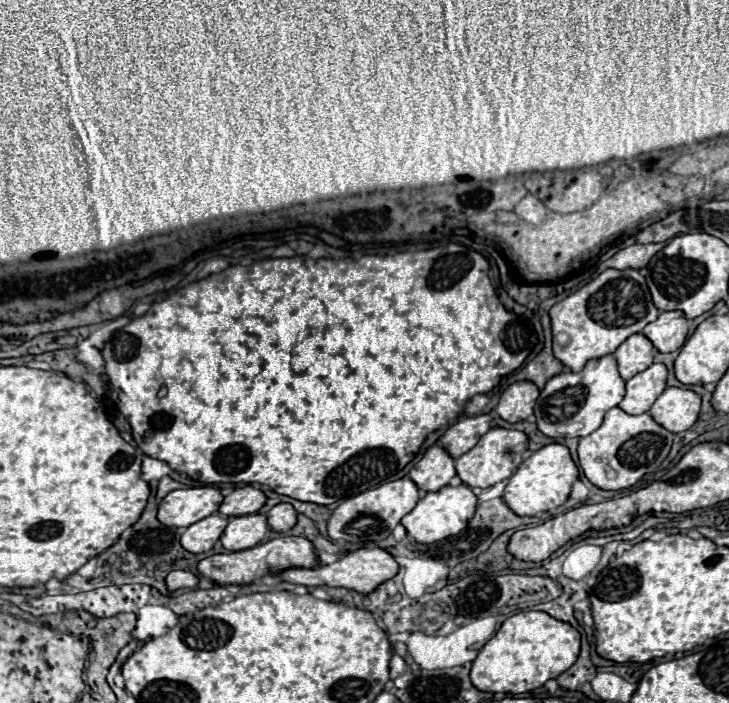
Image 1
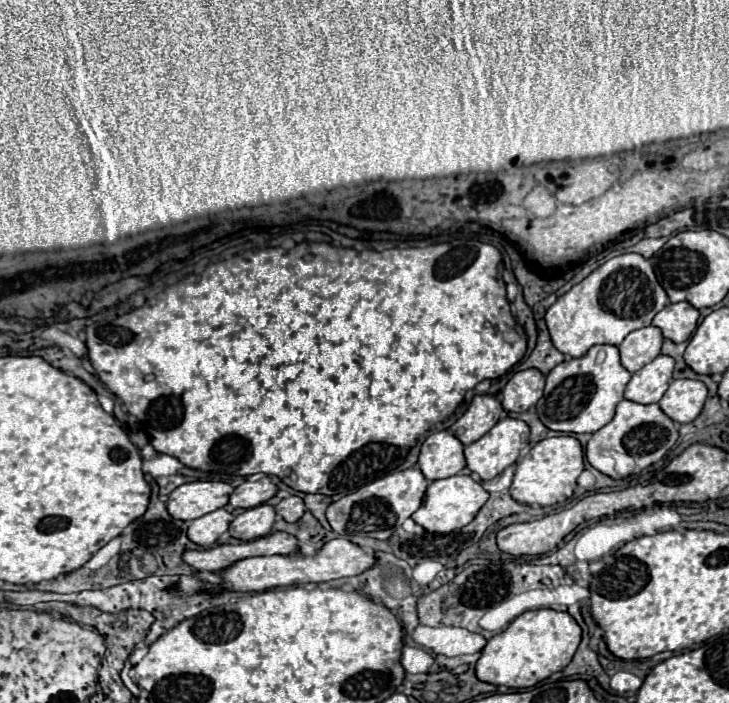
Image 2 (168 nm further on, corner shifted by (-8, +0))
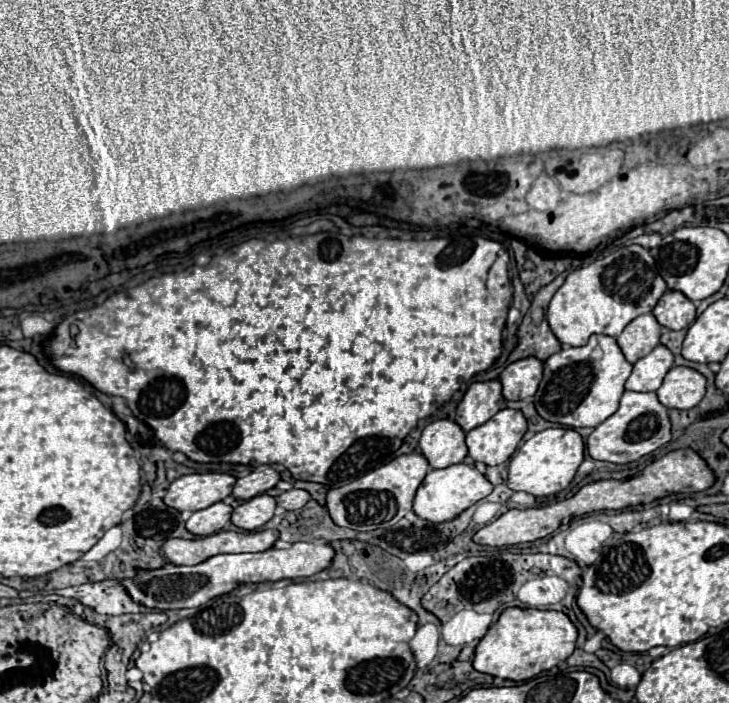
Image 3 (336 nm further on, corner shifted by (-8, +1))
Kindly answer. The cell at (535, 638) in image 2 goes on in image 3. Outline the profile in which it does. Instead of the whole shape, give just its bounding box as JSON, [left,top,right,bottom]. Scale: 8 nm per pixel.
[474,609,576,683]

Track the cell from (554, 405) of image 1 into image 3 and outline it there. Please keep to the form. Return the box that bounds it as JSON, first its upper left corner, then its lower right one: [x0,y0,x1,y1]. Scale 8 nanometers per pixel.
[534,335,632,429]

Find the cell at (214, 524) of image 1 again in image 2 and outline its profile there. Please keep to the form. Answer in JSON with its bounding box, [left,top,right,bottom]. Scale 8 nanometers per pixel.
[188,508,234,548]

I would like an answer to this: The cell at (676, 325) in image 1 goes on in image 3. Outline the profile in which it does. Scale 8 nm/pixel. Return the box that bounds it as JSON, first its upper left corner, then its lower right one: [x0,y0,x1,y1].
[652,291,696,331]

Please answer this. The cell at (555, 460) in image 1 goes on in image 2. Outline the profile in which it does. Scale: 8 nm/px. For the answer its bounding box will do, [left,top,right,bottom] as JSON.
[510,436,584,506]

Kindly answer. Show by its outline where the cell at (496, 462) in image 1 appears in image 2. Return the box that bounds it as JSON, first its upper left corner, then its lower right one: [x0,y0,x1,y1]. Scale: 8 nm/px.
[464,416,528,480]

